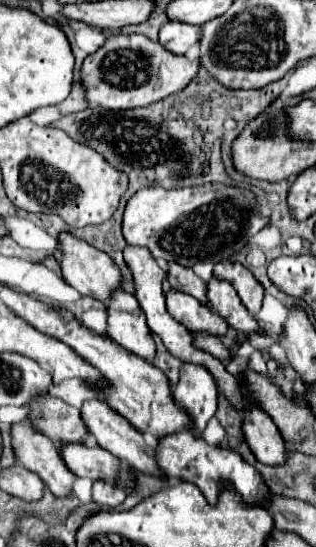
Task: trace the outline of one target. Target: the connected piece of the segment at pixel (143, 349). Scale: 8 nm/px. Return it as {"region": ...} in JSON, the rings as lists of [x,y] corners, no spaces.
{"region":[[[119,291],[111,297],[107,311],[109,311],[107,335],[127,351],[143,357],[147,363],[153,363],[157,349],[137,299],[127,291]]]}

